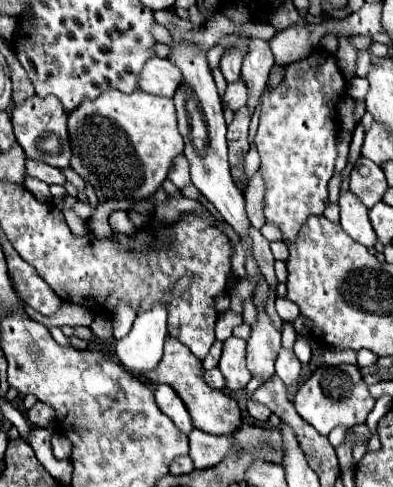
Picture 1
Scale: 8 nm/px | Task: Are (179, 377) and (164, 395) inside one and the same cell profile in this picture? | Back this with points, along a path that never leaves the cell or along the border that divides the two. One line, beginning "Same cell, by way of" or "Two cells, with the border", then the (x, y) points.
Two cells, with the border (153, 385), (167, 384), (177, 392), (177, 395), (181, 397), (191, 414), (194, 428)

